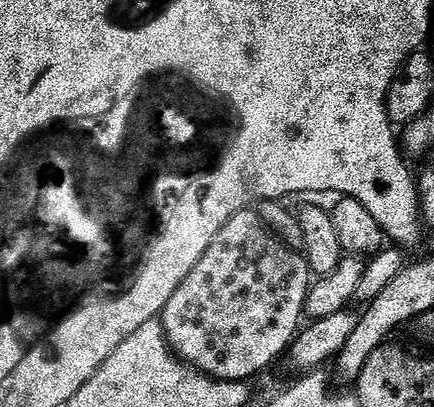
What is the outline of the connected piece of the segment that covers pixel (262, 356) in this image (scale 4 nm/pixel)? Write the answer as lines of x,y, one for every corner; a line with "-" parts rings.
244,210
239,212
233,218
229,218
229,222
225,222
225,226
221,226
217,238
213,238
213,242
209,242
209,250
205,250
201,262
197,262
197,266
193,266
193,270
189,270
185,282
181,282
181,286
177,286
173,298
169,298
169,302
163,307
161,319
163,322
163,333
167,336
167,345
171,347
172,352
174,352
183,363
199,369
199,371
205,373
206,376
212,376
214,380
250,381
252,379
250,376
255,376
258,372
265,371
282,352
284,355
284,353
290,349
295,337
299,335
301,325
305,320
303,310
305,298
312,283
313,273
311,267
307,265
307,259
296,251
296,249
287,247
287,245
263,223
258,211

